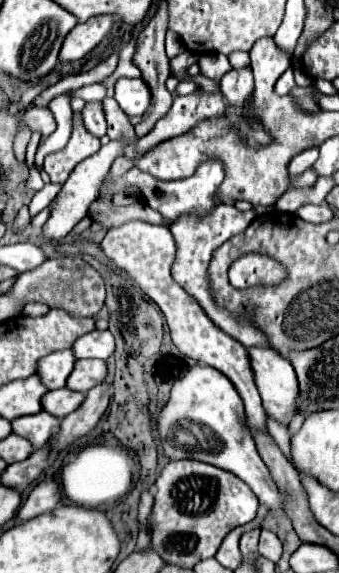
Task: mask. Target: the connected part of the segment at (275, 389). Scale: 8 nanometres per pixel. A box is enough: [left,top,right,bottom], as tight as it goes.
[247,346,299,426]

